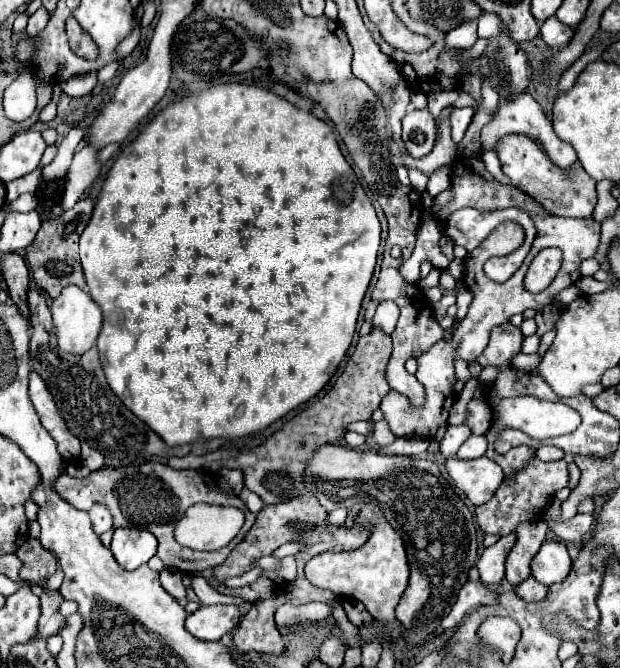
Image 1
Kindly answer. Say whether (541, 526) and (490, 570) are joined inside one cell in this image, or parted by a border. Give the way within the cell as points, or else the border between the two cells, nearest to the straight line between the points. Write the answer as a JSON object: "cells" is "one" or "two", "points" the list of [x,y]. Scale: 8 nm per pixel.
{"cells":"two","points":[[504,577],[505,561],[507,560],[507,557],[509,556],[511,549],[515,546],[517,540],[517,534],[515,532]]}

